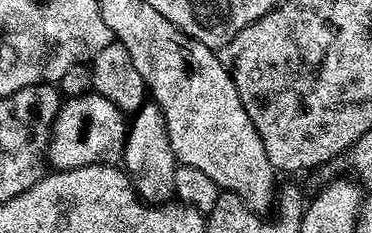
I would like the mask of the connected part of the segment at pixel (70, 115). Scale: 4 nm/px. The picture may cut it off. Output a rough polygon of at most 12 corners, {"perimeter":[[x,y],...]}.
{"perimeter":[[71,96],[56,114],[48,164],[117,165],[127,117],[108,98]]}

